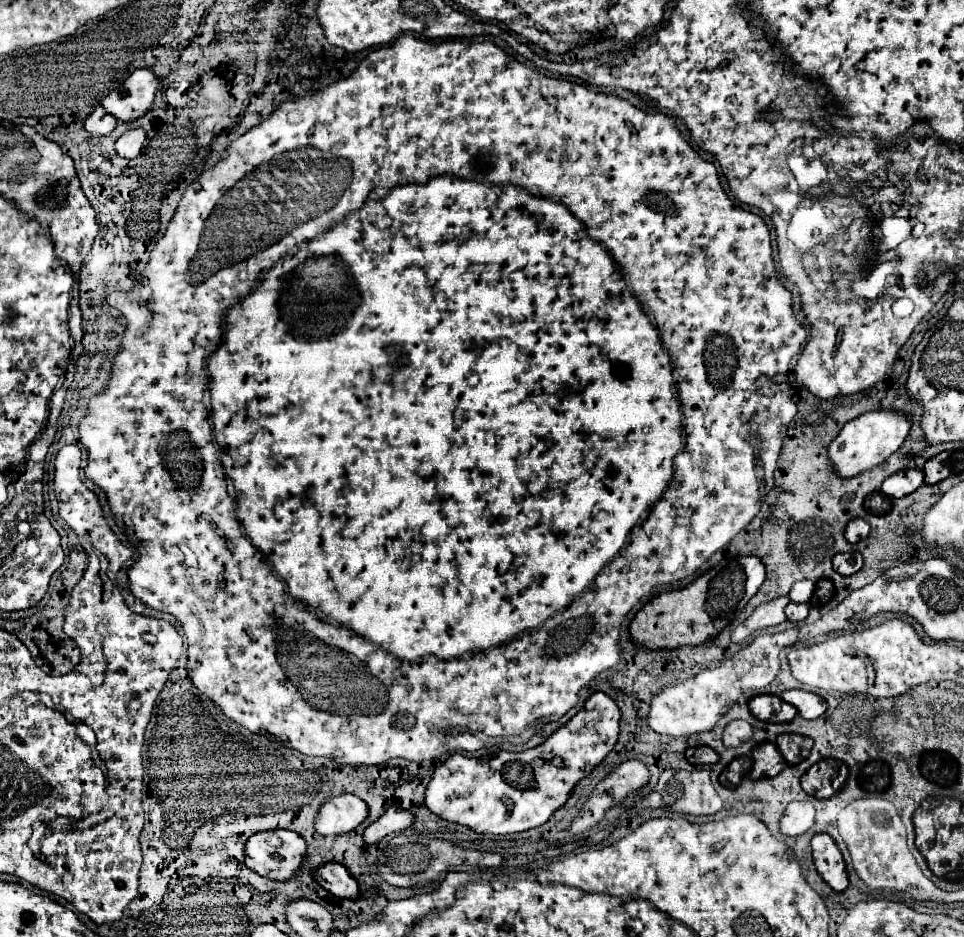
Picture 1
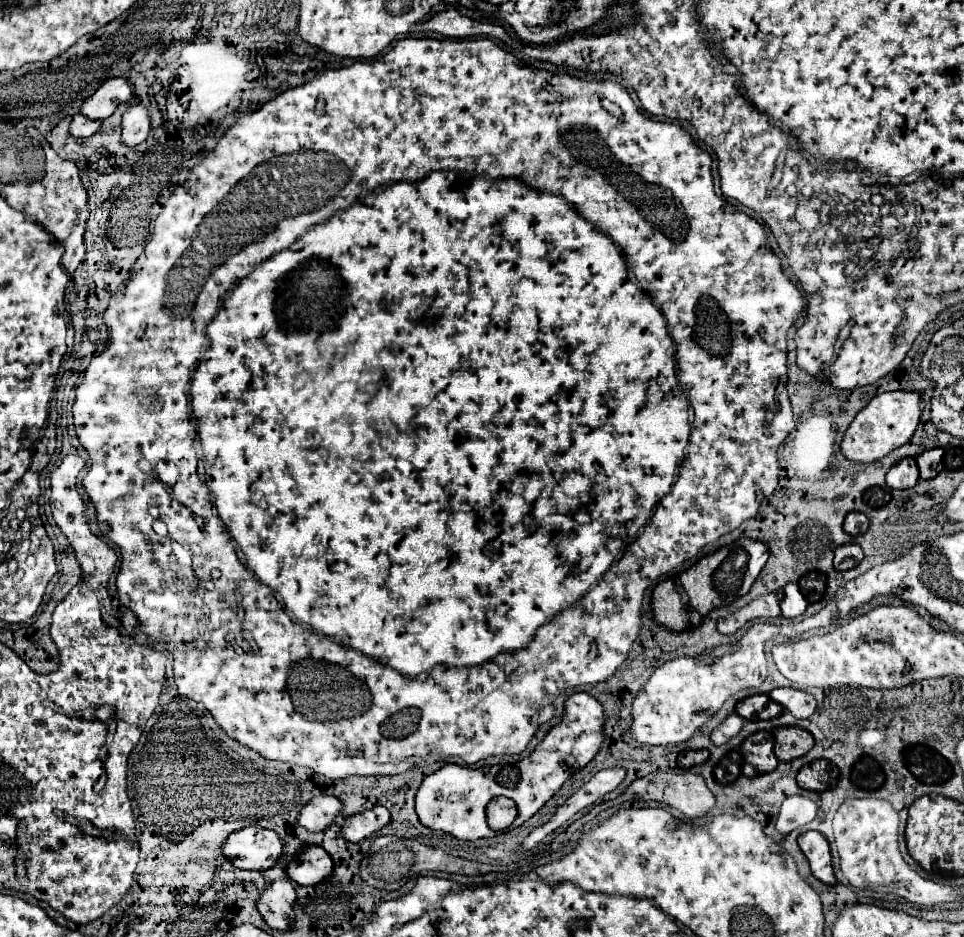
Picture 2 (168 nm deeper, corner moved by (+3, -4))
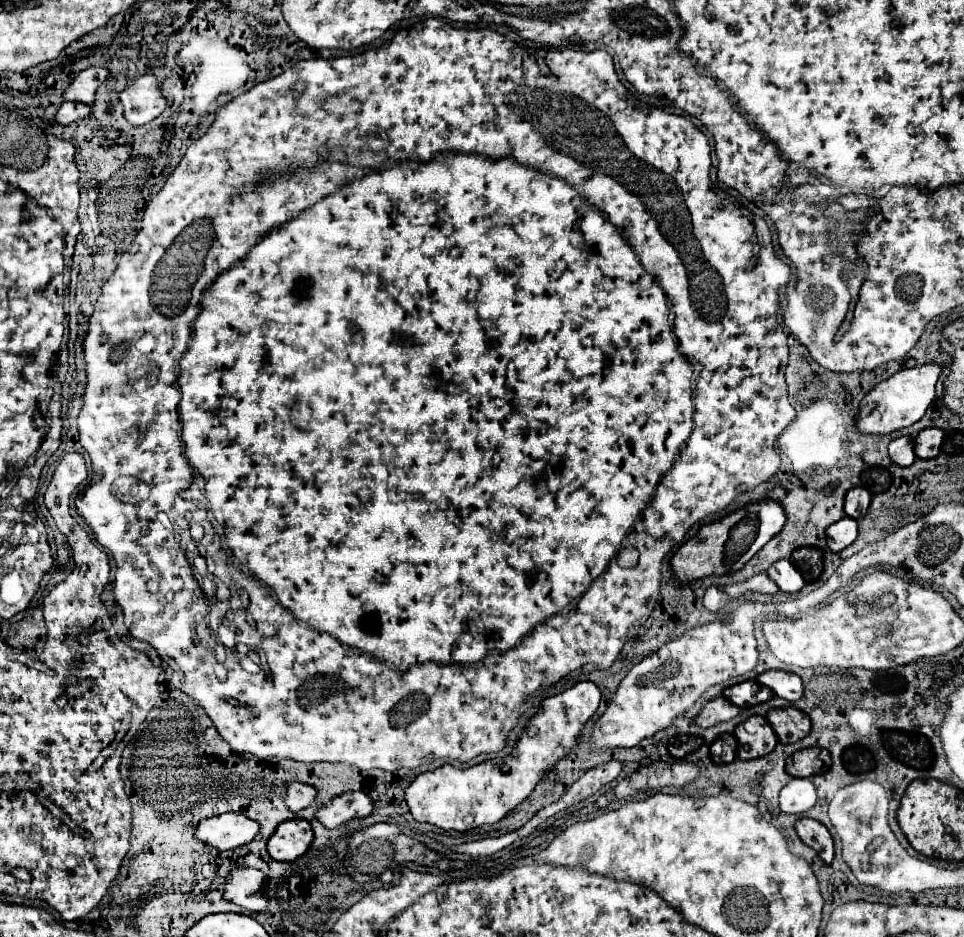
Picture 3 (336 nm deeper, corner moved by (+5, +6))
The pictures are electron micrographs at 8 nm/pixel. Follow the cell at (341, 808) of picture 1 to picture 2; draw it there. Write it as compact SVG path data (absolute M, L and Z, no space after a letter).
M314 796L298 816L298 824L310 832L324 830L330 822L336 820L340 812L340 800L334 796Z

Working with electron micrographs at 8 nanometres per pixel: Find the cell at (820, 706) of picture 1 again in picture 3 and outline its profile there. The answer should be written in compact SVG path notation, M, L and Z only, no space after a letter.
M768 670L756 678L760 684L768 686L776 696L788 700L788 702L798 702L804 696L804 686L802 678L792 674L792 672L782 672L782 670Z

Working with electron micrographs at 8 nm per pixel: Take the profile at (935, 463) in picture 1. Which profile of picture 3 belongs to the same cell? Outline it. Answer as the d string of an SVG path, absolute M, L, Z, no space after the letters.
M926 428L922 430L914 440L914 452L918 458L922 460L930 460L930 458L936 458L938 452L940 452L940 446L942 446L942 438L944 438L944 432L940 428Z

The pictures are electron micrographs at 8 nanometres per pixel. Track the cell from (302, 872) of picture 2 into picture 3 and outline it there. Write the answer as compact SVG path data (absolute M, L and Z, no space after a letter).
M288 820L278 826L276 834L268 840L268 854L276 862L294 862L304 856L314 840L310 822Z

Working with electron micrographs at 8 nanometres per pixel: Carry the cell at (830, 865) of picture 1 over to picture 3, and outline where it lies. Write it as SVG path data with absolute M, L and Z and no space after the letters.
M800 818L796 822L796 832L804 844L808 844L810 848L816 850L816 854L820 856L820 860L824 864L832 864L834 846L832 846L832 836L824 824L820 824L818 820L812 820L812 818Z

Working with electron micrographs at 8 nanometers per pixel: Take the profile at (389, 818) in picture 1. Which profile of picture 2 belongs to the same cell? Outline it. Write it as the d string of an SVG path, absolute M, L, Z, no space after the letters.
M376 806L372 810L364 810L360 814L352 814L342 822L342 836L348 842L360 842L372 832L382 830L390 822L390 814L384 806Z

